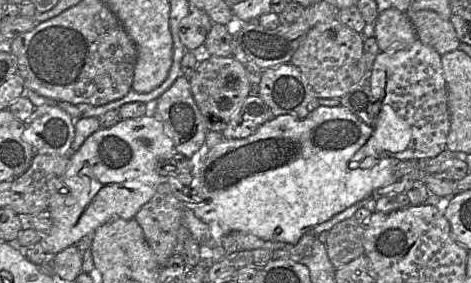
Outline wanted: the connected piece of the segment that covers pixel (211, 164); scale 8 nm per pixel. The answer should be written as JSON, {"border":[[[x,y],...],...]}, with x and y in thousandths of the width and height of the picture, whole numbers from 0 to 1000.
{"border":[[[677,371],[667,392],[658,396],[645,417],[633,417],[620,406],[584,410],[571,428],[556,438],[537,473],[516,491],[480,491],[471,495],[444,523],[427,587],[420,601],[420,633],[429,661],[431,707],[418,714],[384,714],[389,735],[406,739],[412,756],[444,792],[452,781],[463,784],[480,820],[518,820],[535,827],[561,848],[594,852],[614,862],[628,862],[641,830],[654,823],[656,813],[671,795],[696,781],[713,756],[730,746],[735,735],[749,721],[788,700],[788,693],[809,661],[822,654],[832,629],[834,604],[847,562],[832,555],[803,555],[798,580],[786,594],[766,594],[762,576],[766,562],[766,527],[781,505],[792,473],[792,445],[786,445],[766,428],[752,399],[739,382],[728,375],[686,375]]]}

